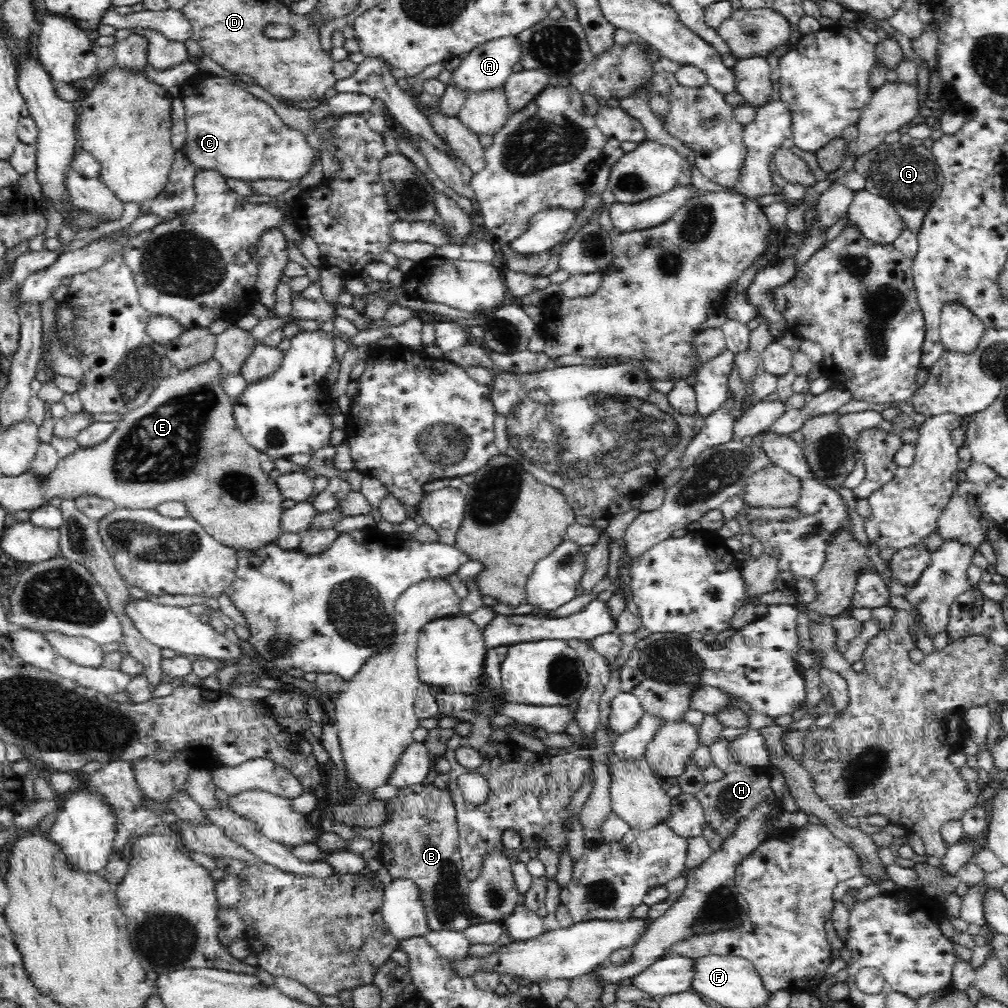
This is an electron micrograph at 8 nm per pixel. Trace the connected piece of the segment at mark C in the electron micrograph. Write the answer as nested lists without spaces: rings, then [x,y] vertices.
[[[198,70],[192,79],[180,87],[187,122],[187,138],[182,150],[199,170],[216,170],[226,178],[249,183],[264,179],[298,181],[314,164],[316,145],[309,144],[300,130],[286,126],[270,104],[246,92],[238,82]]]

